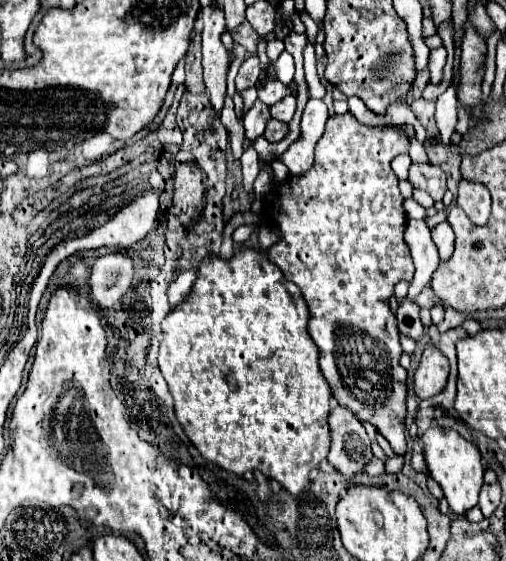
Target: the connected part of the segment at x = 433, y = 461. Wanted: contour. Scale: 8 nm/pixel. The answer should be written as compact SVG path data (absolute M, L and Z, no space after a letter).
M448 428L426 430L422 434L422 444L424 444L424 458L428 464L428 474L442 486L450 510L458 516L466 514L472 506L478 504L478 494L484 484L484 466L478 448L468 440L464 440L456 430Z

